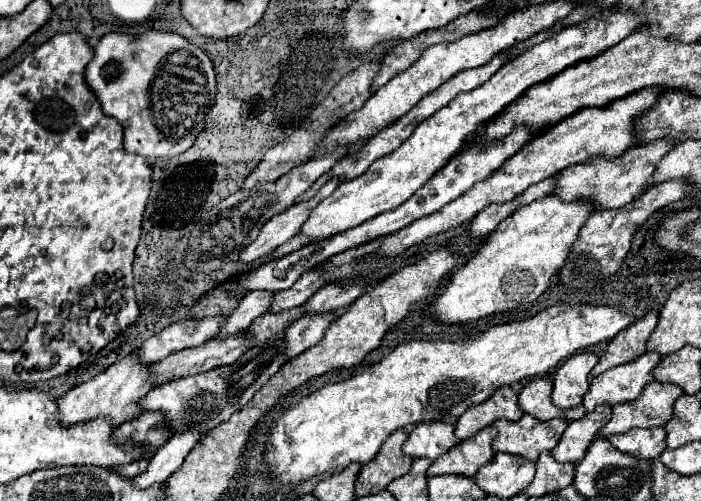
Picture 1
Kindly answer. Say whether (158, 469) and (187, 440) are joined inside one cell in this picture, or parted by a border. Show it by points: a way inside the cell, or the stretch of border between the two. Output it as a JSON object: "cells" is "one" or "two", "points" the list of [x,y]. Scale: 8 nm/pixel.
{"cells":"one","points":[[168,450]]}

